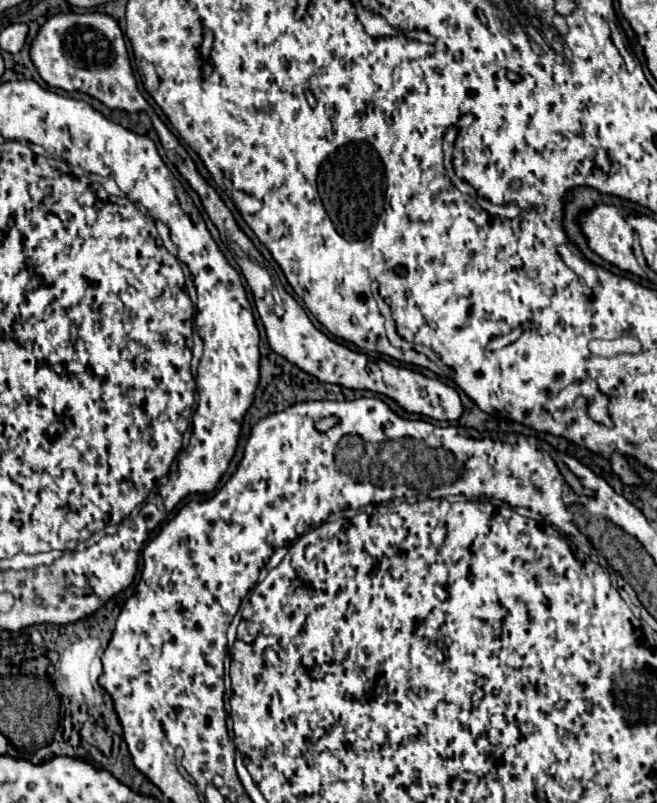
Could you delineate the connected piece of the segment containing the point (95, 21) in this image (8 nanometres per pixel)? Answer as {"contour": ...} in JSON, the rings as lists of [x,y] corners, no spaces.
{"contour":[[[67,12],[49,16],[33,38],[29,54],[39,76],[53,88],[61,88],[65,92],[85,92],[109,108],[143,112],[149,112],[151,108],[137,88],[123,32],[107,14]]]}

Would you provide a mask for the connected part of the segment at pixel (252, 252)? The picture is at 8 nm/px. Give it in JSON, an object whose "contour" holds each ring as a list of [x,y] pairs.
{"contour":[[[191,164],[189,170],[183,168],[181,172],[185,174],[183,178],[191,184],[191,188],[199,194],[203,208],[207,210],[207,214],[209,214],[211,222],[217,226],[217,230],[241,248],[243,256],[237,258],[237,264],[253,292],[253,300],[255,300],[257,312],[261,316],[261,322],[265,326],[267,340],[269,340],[269,346],[273,352],[277,352],[285,360],[297,364],[301,370],[313,374],[321,382],[331,382],[331,384],[339,384],[339,386],[353,388],[353,390],[371,390],[377,394],[385,394],[391,400],[395,400],[405,412],[423,414],[433,420],[451,420],[451,422],[459,420],[463,416],[463,404],[461,404],[459,392],[455,388],[443,384],[437,378],[423,376],[421,372],[415,372],[415,370],[409,370],[403,366],[393,366],[385,360],[371,360],[369,356],[365,356],[361,352],[353,352],[353,350],[333,342],[321,330],[317,330],[313,326],[313,322],[309,320],[309,316],[305,314],[305,310],[285,291],[282,284],[275,280],[277,276],[265,262],[265,258],[259,254],[259,250],[253,246],[253,242],[241,232],[237,222],[233,220],[233,214],[229,212],[225,202],[219,198],[219,194],[199,176],[195,164]]]}

